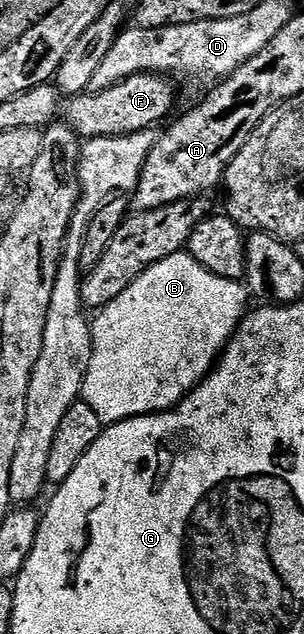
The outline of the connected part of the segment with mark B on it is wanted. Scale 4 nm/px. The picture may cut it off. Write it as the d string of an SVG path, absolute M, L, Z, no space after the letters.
M184 250L175 252L173 256L168 256L164 260L159 260L157 264L151 264L137 280L131 281L123 292L119 292L113 300L107 301L99 309L101 312L97 314L96 320L94 316L91 321L92 353L89 356L84 382L80 385L80 396L83 403L88 404L89 408L98 414L98 418L104 426L117 424L135 416L145 416L151 412L165 412L167 408L176 407L212 371L220 353L224 350L225 344L246 315L246 309L249 307L248 296L250 297L249 289L243 283L227 280L210 270L206 270L191 254Z

